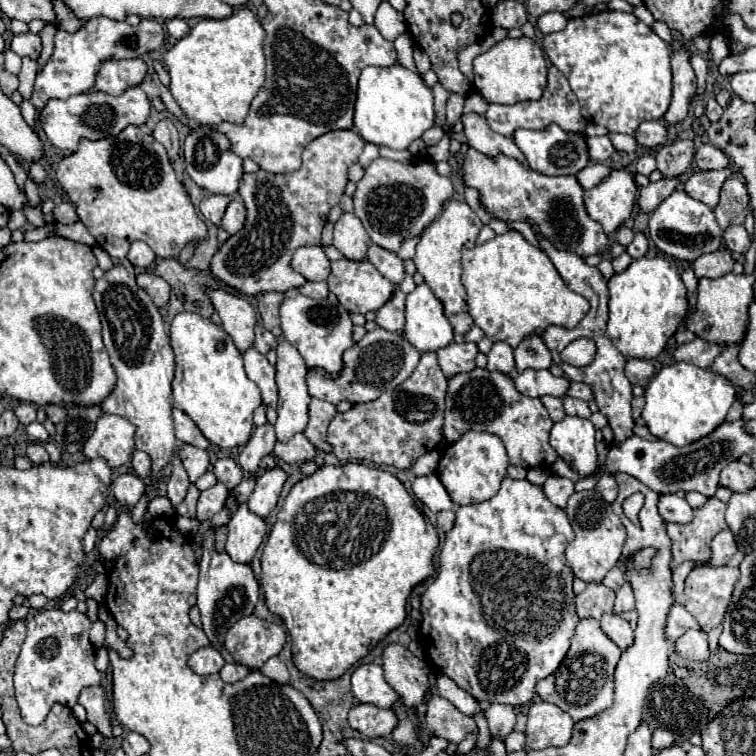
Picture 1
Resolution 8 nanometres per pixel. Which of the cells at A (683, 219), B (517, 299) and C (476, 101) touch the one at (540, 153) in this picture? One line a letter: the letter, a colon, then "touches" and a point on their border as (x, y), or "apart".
A: apart
B: apart
C: apart

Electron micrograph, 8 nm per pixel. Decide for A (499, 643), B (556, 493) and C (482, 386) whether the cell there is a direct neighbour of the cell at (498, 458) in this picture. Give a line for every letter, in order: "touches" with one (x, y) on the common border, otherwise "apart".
A: touches (486, 499)
B: apart
C: touches (488, 432)

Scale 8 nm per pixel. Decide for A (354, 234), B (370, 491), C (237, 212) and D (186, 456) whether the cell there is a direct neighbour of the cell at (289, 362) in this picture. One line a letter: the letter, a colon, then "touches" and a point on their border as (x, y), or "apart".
A: apart
B: apart
C: apart
D: apart

